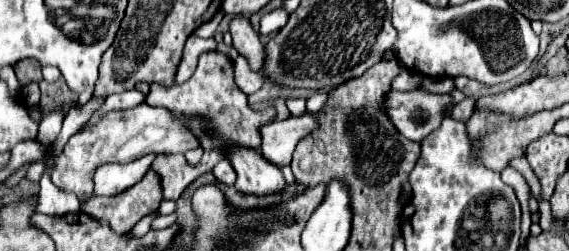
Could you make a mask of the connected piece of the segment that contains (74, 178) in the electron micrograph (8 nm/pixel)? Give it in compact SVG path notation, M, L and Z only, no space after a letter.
M139 103L137 107L121 111L121 117L105 117L97 125L87 127L71 137L63 153L59 155L51 177L57 187L73 191L81 199L83 193L91 191L91 177L95 169L103 163L129 163L147 153L185 153L189 149L195 149L197 145L199 139L187 129L187 125L175 121L161 107L149 107L147 103Z

